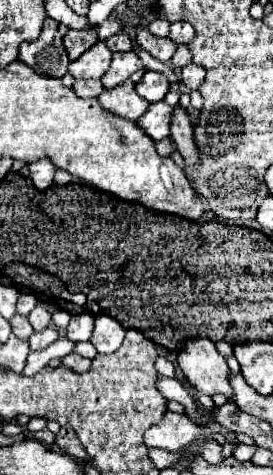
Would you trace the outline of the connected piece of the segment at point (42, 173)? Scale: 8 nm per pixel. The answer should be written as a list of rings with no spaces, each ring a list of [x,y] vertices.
[[[36,160],[28,168],[30,168],[30,178],[36,188],[48,188],[52,184],[56,166],[50,160]]]

